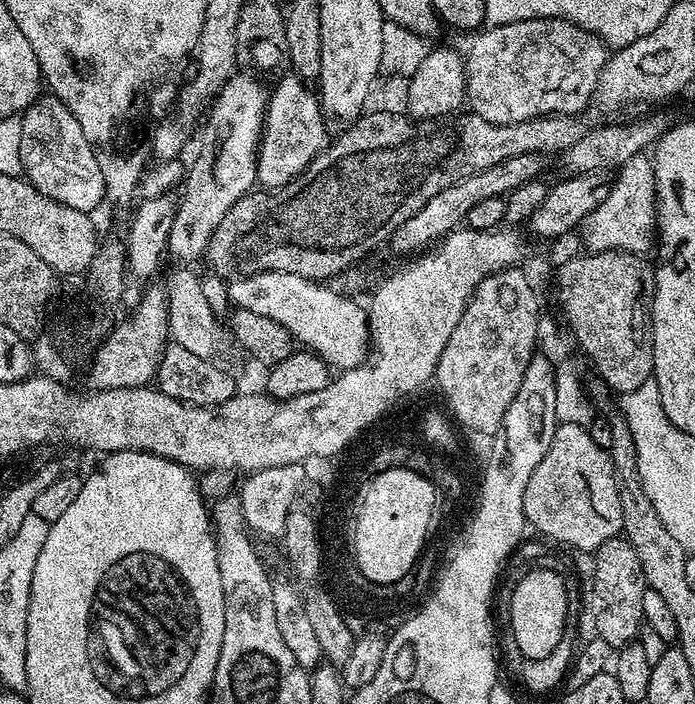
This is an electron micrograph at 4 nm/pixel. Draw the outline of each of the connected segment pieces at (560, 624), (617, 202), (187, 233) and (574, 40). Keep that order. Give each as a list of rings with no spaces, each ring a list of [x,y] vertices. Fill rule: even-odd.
[[[556,568],[536,569],[515,586],[507,627],[512,630],[512,640],[524,660],[546,658],[546,654],[553,652],[562,639],[567,609],[566,586]]]
[[[641,154],[629,159],[620,166],[611,181],[612,189],[606,196],[606,202],[602,202],[594,211],[584,219],[582,233],[584,232],[584,244],[589,253],[593,252],[634,252],[648,254],[653,251],[658,240],[656,230],[656,179],[654,178],[654,166],[647,155]]]
[[[233,73],[233,76],[224,83],[223,89],[212,102],[207,113],[202,132],[201,146],[198,156],[187,169],[182,189],[184,194],[180,197],[175,220],[170,230],[167,255],[176,260],[196,260],[205,255],[208,243],[214,234],[214,230],[226,216],[226,211],[242,197],[248,195],[257,183],[257,154],[260,150],[260,140],[263,136],[264,115],[267,112],[268,90],[256,78],[242,74]]]
[[[558,18],[494,24],[477,31],[471,40],[464,62],[468,86],[466,104],[475,115],[495,124],[517,124],[539,116],[583,113],[583,108],[593,103],[598,78],[610,55],[608,45],[599,36]]]

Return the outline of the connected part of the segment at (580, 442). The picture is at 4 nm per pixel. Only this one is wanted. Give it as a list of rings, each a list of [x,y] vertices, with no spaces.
[[[557,423],[554,442],[550,442],[539,468],[530,474],[527,488],[527,523],[568,548],[592,554],[624,531],[614,462],[608,450],[590,438],[583,424]]]

